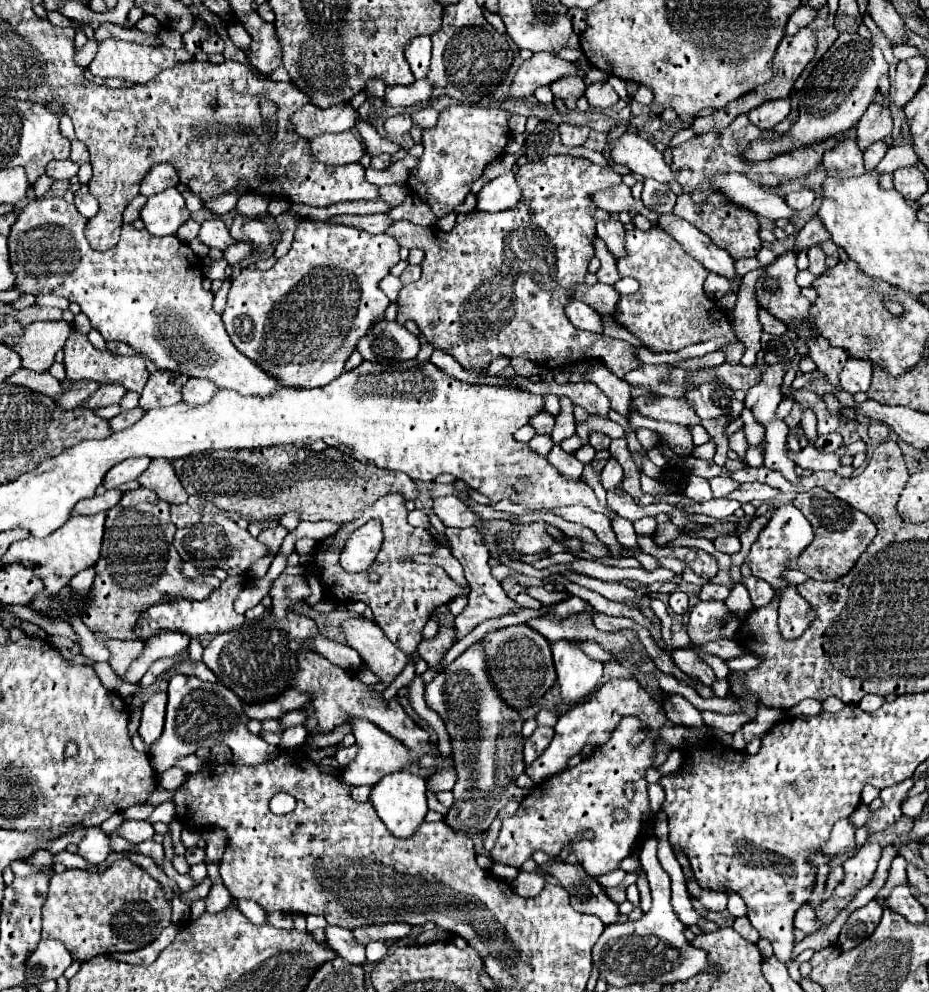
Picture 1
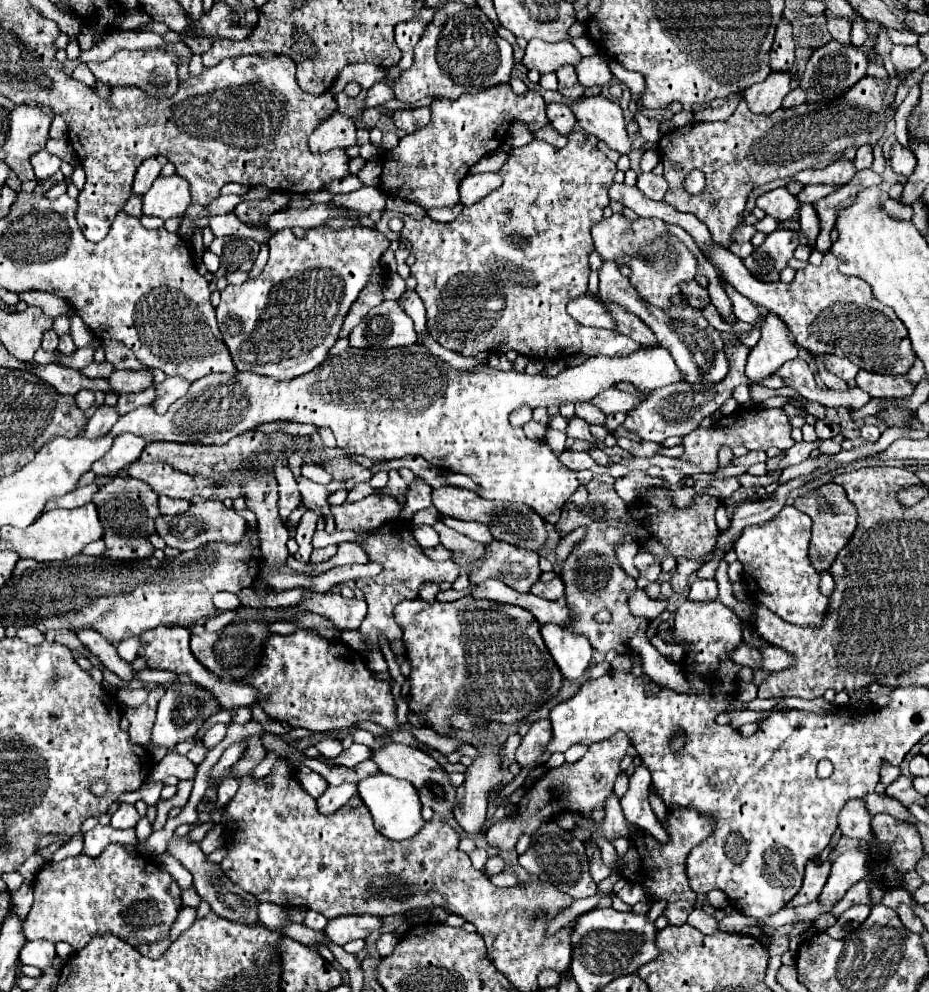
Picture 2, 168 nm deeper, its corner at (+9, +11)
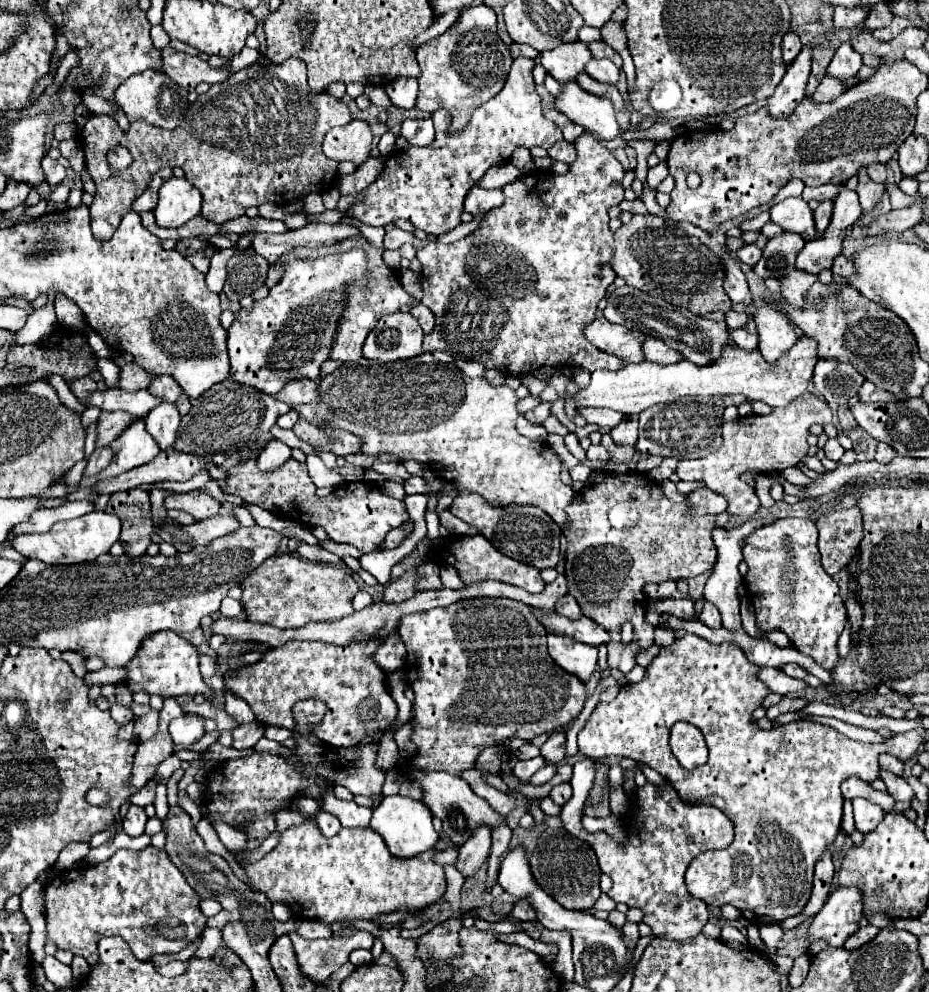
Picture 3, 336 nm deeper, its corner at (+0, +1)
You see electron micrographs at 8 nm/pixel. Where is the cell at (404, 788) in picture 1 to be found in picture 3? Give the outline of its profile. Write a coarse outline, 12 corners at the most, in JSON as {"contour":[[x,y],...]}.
{"contour":[[403,795],[383,797],[371,829],[405,859],[435,847],[431,811]]}

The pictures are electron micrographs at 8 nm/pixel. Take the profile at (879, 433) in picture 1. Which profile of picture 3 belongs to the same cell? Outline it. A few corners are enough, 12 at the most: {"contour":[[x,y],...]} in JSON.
{"contour":[[887,443],[877,445],[879,463],[889,463],[895,453]]}

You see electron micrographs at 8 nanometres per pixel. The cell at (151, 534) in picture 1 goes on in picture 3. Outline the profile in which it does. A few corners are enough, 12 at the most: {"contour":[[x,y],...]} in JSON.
{"contour":[[145,489],[113,493],[107,513],[121,519],[125,553],[139,557],[153,523]]}

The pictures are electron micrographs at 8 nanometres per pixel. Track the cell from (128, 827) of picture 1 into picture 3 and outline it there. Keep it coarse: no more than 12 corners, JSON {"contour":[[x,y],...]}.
{"contour":[[129,805],[121,825],[131,837],[145,833],[143,807]]}

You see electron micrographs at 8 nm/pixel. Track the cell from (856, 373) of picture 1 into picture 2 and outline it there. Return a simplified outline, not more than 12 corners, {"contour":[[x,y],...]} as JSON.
{"contour":[[824,357],[826,369],[844,381],[854,381],[858,365],[848,357]]}

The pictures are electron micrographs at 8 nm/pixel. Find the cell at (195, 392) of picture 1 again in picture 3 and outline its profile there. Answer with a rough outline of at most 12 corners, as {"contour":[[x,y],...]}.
{"contour":[[161,403],[145,417],[163,451],[173,449],[179,423],[175,403]]}

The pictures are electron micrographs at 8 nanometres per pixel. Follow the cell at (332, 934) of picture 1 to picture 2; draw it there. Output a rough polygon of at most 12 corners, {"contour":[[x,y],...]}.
{"contour":[[308,911],[304,925],[324,931],[328,925],[322,913]]}

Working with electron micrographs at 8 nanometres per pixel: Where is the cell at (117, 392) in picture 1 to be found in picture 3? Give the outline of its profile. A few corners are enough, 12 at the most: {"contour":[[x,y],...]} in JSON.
{"contour":[[167,375],[151,383],[149,393],[179,403],[183,389]]}

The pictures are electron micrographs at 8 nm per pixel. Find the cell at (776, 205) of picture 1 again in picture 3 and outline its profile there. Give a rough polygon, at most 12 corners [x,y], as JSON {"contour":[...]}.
{"contour":[[801,197],[771,207],[785,231],[815,237],[813,211]]}

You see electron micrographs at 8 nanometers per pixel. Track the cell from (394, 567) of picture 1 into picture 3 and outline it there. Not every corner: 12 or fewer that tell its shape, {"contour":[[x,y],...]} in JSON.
{"contour":[[415,571],[387,585],[383,601],[397,603],[415,595]]}

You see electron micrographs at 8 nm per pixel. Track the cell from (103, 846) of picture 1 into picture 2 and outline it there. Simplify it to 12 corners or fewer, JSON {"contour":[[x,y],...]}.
{"contour":[[96,825],[84,833],[84,855],[98,857],[110,843],[136,845],[134,829]]}

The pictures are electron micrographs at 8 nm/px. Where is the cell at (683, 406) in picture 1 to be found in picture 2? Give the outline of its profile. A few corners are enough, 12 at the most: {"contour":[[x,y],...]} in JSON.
{"contour":[[606,389],[592,403],[606,415],[638,407],[648,393]]}

